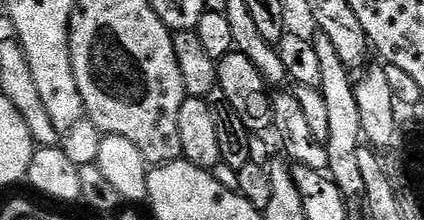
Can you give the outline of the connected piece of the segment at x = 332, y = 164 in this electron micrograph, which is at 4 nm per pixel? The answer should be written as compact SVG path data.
M317 33L312 38L314 52L318 52L318 61L322 63L322 80L318 89L322 92L326 100L326 109L330 115L330 128L326 145L328 147L328 169L332 181L338 184L338 188L344 193L344 197L352 200L355 194L364 194L364 181L362 171L358 169L358 152L362 145L362 116L358 116L358 100L356 99L356 88L353 75L346 64L342 64L342 59L334 49L334 44L330 44L330 36Z

